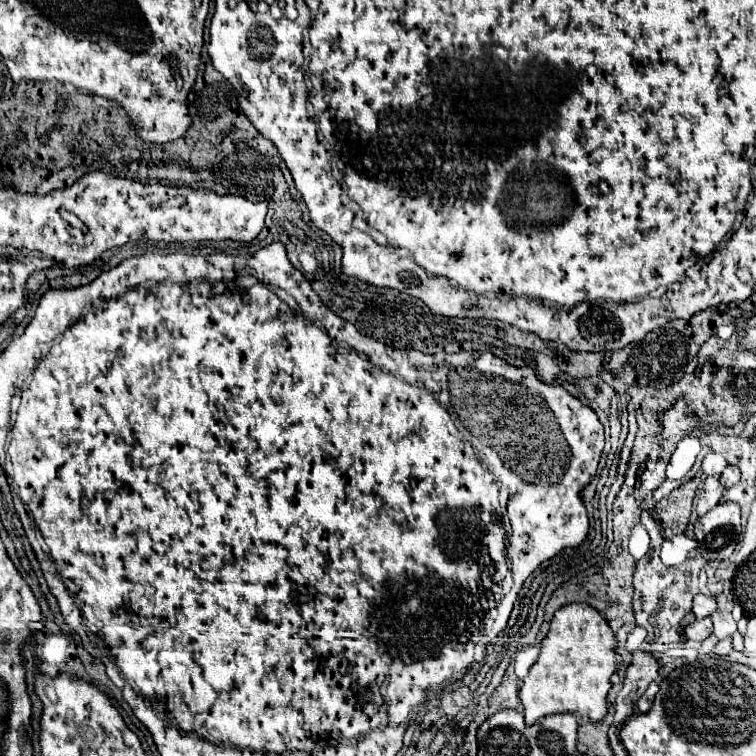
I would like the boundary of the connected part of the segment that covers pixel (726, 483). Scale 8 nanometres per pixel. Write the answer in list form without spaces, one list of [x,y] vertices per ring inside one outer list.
[[[725,467],[723,473],[721,473],[721,485],[725,489],[729,489],[729,487],[733,487],[733,485],[739,483],[739,477],[741,477],[741,473],[739,473],[737,467]]]

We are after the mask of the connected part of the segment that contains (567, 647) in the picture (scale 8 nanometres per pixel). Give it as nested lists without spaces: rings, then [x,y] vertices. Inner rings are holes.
[[[571,603],[555,611],[549,633],[541,643],[539,659],[529,669],[519,689],[519,699],[525,707],[525,723],[533,725],[537,719],[555,713],[577,713],[601,721],[607,713],[609,679],[617,669],[615,645],[615,633],[591,605]]]

